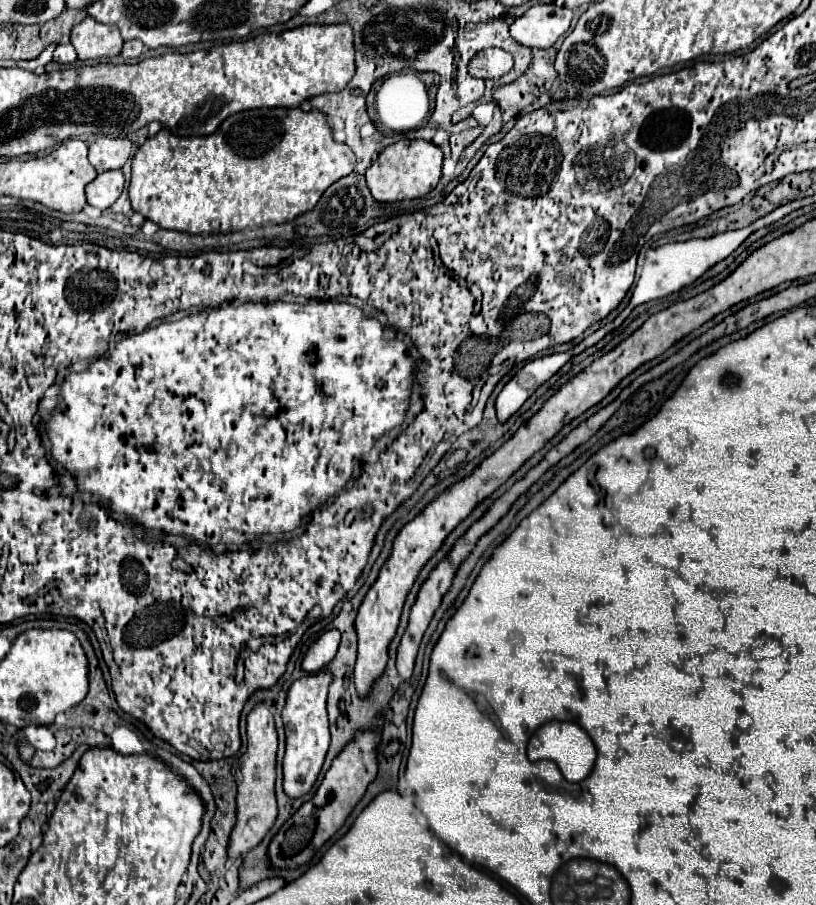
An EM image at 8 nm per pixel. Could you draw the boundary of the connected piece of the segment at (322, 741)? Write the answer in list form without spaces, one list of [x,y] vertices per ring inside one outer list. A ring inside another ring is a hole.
[[[320,671],[320,675],[304,675],[296,679],[288,689],[282,721],[286,729],[284,791],[290,797],[302,797],[312,789],[322,769],[326,751],[330,747],[330,731],[328,731],[328,715],[326,715],[328,685],[330,685],[330,675]]]

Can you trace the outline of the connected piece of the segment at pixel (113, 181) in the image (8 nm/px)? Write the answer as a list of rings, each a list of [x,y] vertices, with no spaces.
[[[122,171],[98,173],[98,177],[94,181],[90,181],[86,187],[88,203],[98,209],[112,207],[112,203],[120,197],[120,193],[124,189],[124,181],[126,179],[124,179]]]

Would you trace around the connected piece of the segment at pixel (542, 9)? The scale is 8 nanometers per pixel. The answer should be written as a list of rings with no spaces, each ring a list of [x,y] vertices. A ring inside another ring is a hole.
[[[554,3],[532,5],[510,25],[510,35],[530,49],[548,49],[560,35],[568,31],[570,21],[570,9],[556,7]]]

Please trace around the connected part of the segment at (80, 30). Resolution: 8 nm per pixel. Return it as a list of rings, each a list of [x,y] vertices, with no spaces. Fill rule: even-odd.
[[[86,17],[72,29],[72,45],[80,61],[86,59],[112,59],[122,51],[122,37],[114,25],[104,25]]]

